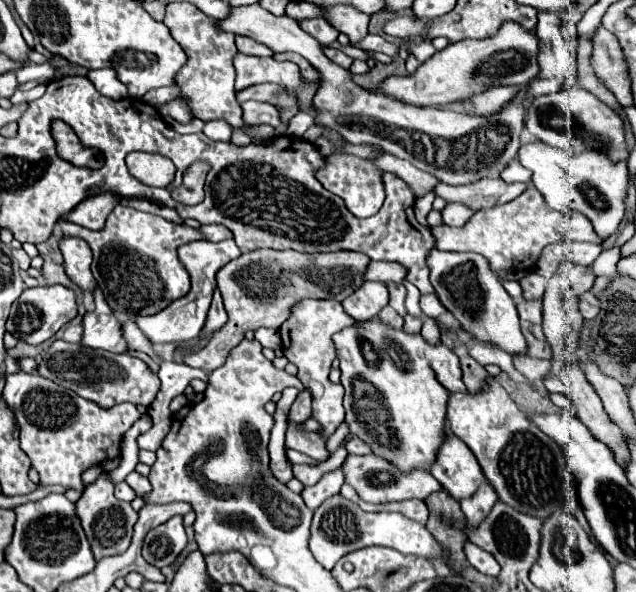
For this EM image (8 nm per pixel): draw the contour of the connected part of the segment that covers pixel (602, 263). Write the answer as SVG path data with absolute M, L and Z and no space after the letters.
M613 247L613 249L607 249L603 251L593 263L591 263L591 269L595 275L603 275L610 277L612 280L616 277L617 261L619 261L619 247Z

